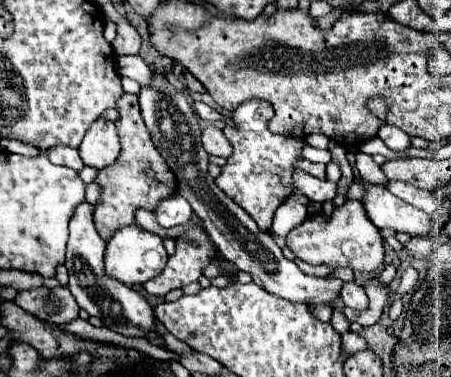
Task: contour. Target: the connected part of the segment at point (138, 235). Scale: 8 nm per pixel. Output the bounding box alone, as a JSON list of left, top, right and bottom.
[105,225,167,285]

